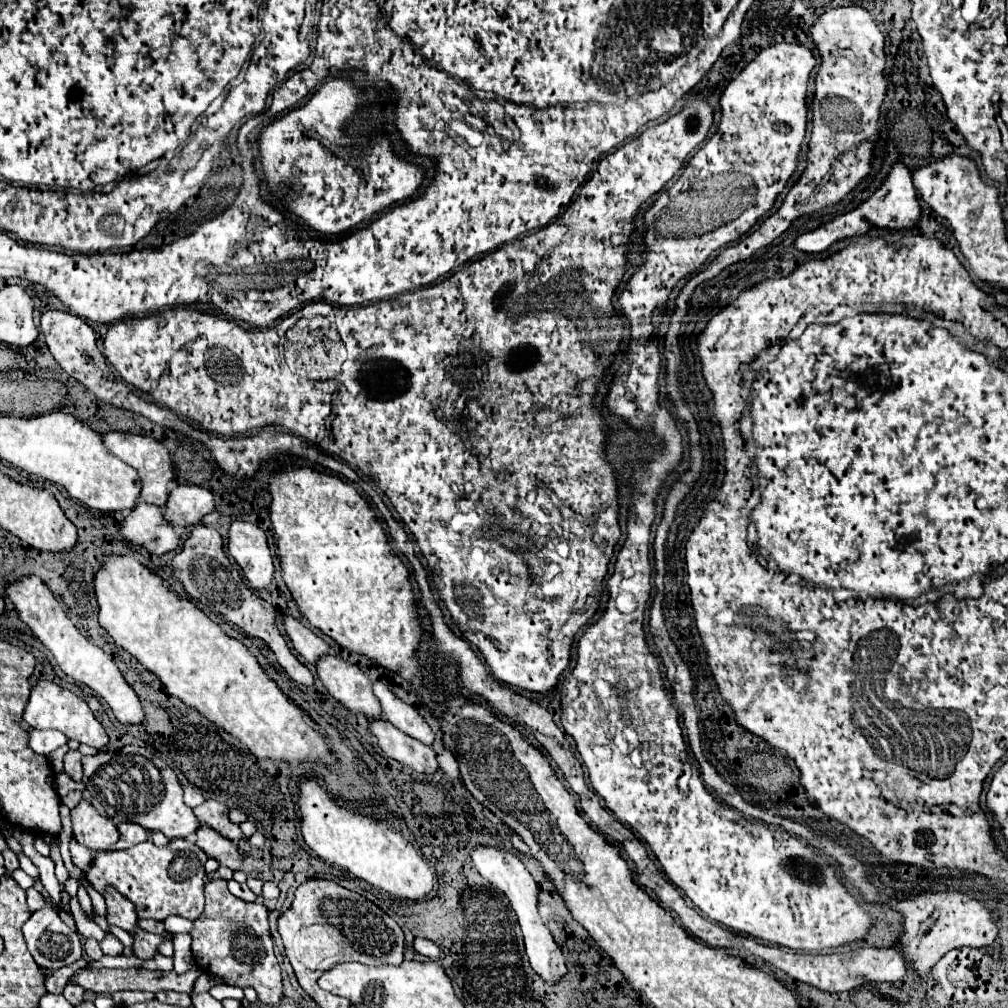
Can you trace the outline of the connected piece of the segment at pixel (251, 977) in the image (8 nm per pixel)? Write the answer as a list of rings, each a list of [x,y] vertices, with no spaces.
[[[224,879],[206,883],[206,909],[192,929],[192,955],[196,967],[204,973],[222,977],[232,987],[252,987],[262,1005],[278,1007],[282,999],[280,965],[274,955],[274,943],[268,927],[268,909],[262,903],[248,903],[234,897]]]

